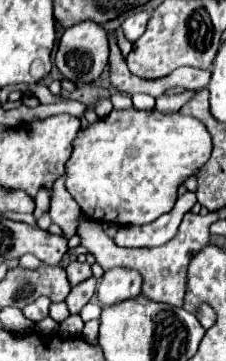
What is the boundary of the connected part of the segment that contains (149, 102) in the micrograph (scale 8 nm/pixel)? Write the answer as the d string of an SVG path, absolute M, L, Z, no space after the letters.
M136 94L131 97L133 106L140 110L151 110L155 107L155 98L146 94Z

